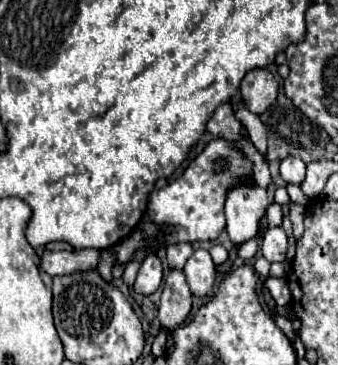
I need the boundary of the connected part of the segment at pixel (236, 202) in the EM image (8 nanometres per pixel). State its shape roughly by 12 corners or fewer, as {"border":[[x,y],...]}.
{"border":[[258,185],[228,193],[226,231],[237,257],[240,245],[254,239],[268,207]]}

